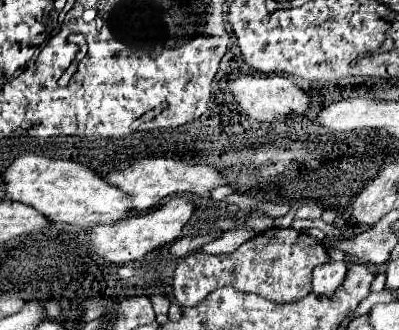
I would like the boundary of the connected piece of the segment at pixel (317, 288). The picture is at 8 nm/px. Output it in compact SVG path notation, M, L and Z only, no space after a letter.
M330 261L330 263L318 265L312 273L312 291L316 295L332 297L334 291L344 283L346 271L348 267L342 261Z

